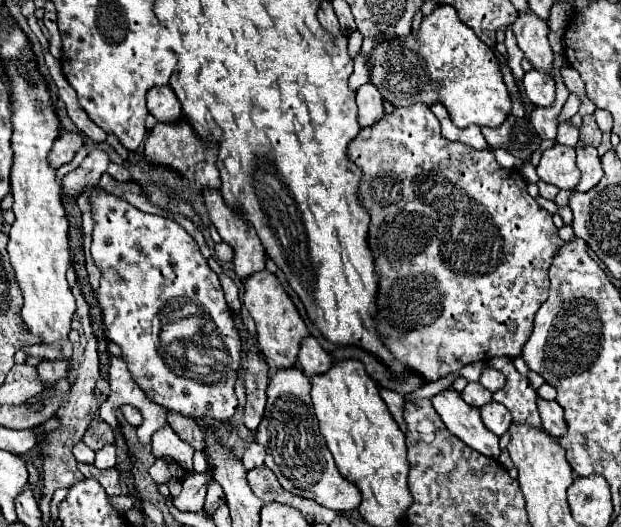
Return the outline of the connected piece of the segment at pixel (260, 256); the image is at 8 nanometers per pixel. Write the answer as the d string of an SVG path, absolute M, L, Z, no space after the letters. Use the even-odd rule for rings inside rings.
M219 191L205 193L205 205L211 215L211 223L217 227L221 239L233 247L233 269L245 279L265 269L265 249L255 235L255 229L247 227L239 213L231 211Z

